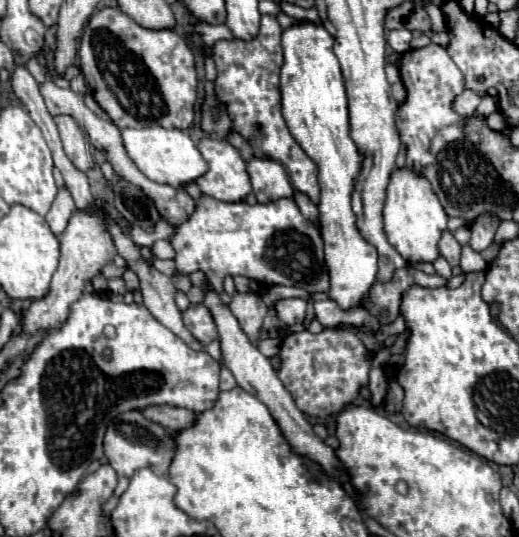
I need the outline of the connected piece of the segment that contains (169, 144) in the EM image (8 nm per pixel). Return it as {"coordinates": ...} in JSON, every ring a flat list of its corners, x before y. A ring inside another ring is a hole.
{"coordinates":[[152,126,144,130,126,128,122,130,122,140,134,164,154,182,168,184,176,190,184,190,190,182,194,182,196,178,208,172,208,164,204,162,200,150,190,140,190,136,182,130,166,130,162,126]]}

